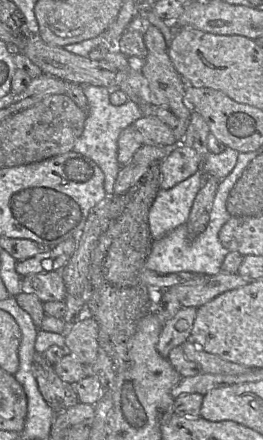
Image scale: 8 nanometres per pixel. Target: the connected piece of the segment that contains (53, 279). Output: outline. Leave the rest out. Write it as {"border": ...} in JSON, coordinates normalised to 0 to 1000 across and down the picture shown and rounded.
{"border":[[[228,616],[99,625],[80,632],[80,659],[137,670],[160,686],[243,684],[255,675]]]}

